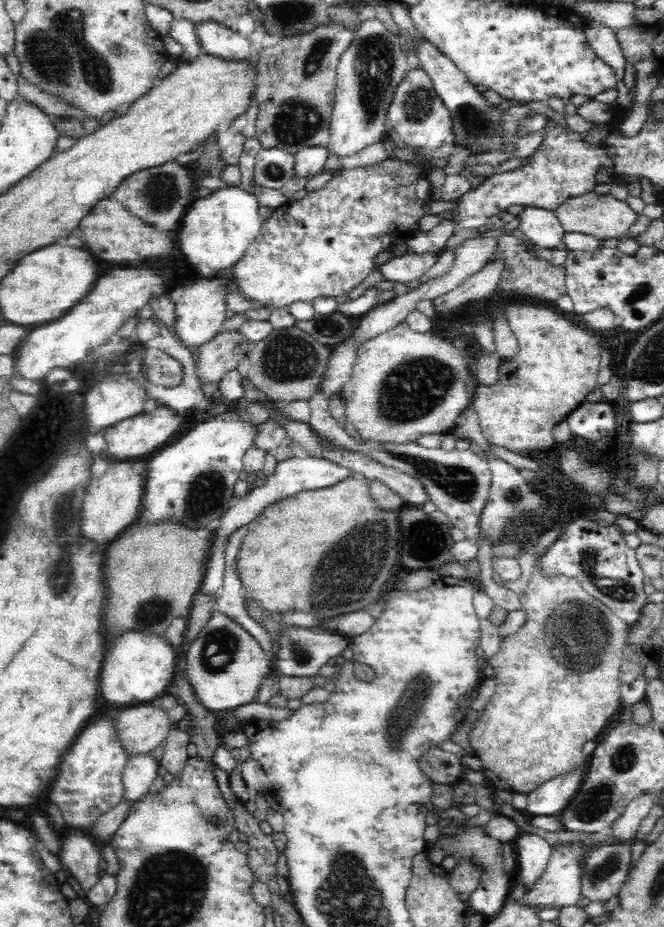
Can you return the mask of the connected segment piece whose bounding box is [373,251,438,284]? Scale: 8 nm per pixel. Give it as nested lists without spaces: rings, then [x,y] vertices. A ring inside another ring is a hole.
[[[409,251],[373,269],[388,282],[406,284],[419,279],[437,261],[437,258],[436,253],[416,254]]]

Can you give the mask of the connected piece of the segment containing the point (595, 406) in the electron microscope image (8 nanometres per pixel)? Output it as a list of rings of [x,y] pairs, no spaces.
[[[586,401],[572,410],[567,421],[574,436],[588,440],[604,441],[615,434],[616,418],[611,401]]]

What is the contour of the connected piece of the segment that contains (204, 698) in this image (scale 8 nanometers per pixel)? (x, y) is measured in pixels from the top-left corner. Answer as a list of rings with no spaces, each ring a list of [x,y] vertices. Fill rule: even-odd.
[[[214,611],[186,654],[186,673],[197,699],[209,711],[232,710],[257,702],[258,690],[270,672],[268,659],[260,643],[240,625]]]

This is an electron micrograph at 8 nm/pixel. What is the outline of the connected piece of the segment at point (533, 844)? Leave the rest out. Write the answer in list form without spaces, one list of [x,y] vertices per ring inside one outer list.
[[[522,832],[514,842],[518,854],[515,883],[523,882],[528,890],[544,872],[554,846],[544,838],[526,832]]]

